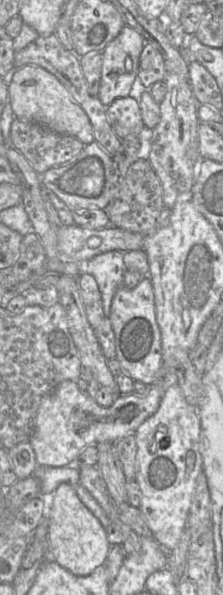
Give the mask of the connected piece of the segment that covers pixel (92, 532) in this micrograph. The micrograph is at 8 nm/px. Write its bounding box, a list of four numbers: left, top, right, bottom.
[46,484,110,576]

